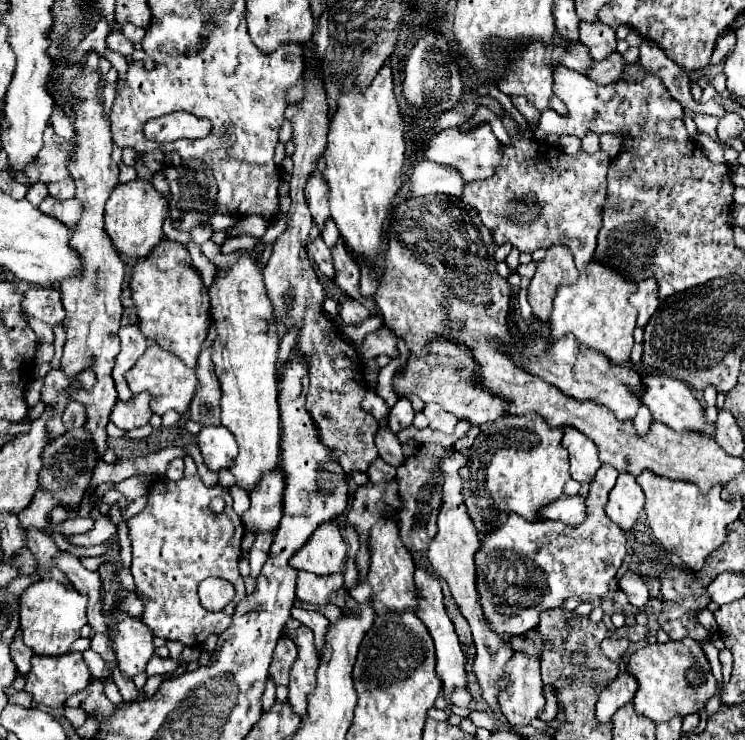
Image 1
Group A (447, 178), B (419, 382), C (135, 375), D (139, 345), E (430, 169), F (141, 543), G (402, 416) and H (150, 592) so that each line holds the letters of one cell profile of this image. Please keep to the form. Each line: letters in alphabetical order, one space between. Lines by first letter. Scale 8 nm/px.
A E
B
C
D
F H
G

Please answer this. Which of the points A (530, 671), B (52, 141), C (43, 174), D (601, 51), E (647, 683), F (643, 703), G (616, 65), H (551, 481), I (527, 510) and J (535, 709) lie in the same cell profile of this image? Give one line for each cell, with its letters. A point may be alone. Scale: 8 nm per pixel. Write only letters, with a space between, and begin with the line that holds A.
A J
B C
D
E F
G
H I

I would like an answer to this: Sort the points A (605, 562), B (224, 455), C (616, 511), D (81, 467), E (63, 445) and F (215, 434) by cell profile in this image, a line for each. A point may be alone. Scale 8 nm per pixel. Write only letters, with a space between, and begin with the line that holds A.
A
B F
C
D E

